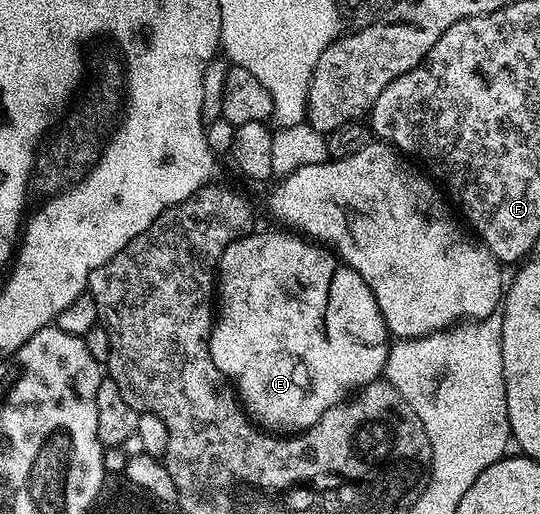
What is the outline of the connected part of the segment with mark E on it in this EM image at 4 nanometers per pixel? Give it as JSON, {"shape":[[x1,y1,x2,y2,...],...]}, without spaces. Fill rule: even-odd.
{"shape":[[252,231,250,234,240,236,238,240,232,240,230,244,225,246,217,269,221,279,217,284,217,315,211,326,209,350,213,358,213,366,217,366,217,370,221,370,224,378,235,383,233,388,238,399,244,409,260,425,271,430,279,430,275,428,306,430,314,426,333,405,340,403,348,394,354,393,360,386,366,386,384,375,389,351,389,333,383,312,375,300,375,292,370,283,364,280,356,269,354,272,351,268,335,268,333,253,326,252,325,249,318,248,317,245,310,244,309,241,302,240,299,236,294,236,294,234,299,235,294,231,283,231,287,232,253,233,254,231]]}

